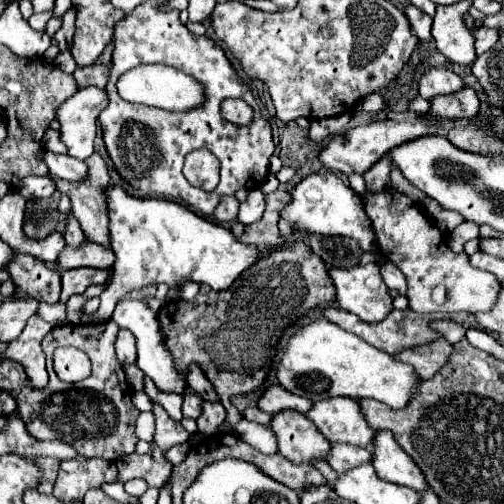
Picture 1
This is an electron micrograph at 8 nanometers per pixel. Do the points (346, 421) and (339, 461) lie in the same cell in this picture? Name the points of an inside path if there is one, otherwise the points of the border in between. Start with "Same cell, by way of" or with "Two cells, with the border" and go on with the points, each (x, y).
Two cells, with the border (330, 442), (347, 443), (350, 445), (355, 445), (356, 447), (371, 449)

